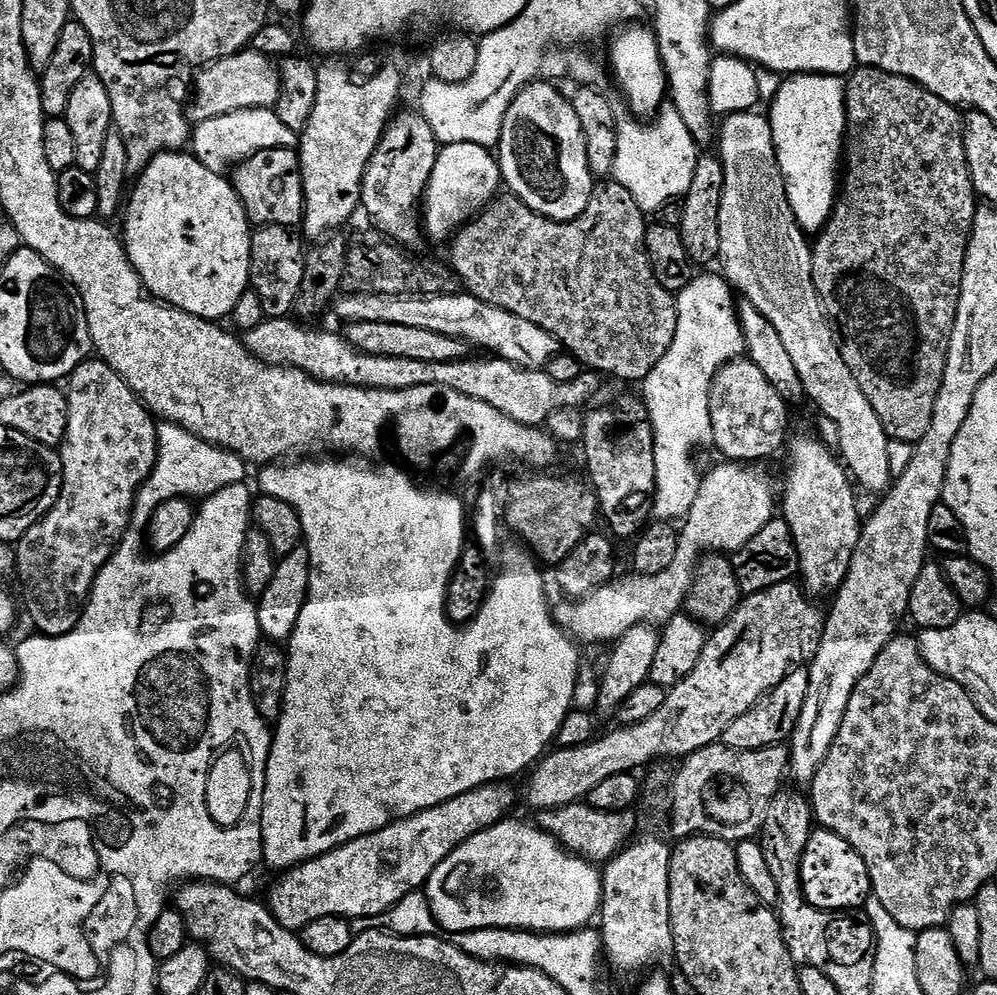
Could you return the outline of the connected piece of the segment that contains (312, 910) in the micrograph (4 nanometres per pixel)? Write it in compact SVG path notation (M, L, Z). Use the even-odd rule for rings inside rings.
M511 783L483 784L287 869L268 892L268 911L283 928L294 933L327 916L343 916L352 922L359 916L383 917L401 898L423 889L435 868L456 847L509 815L516 796L508 784Z

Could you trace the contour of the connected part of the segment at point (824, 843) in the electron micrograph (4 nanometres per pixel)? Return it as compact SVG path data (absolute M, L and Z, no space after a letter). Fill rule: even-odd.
M827 830L813 831L800 863L800 885L804 899L827 912L860 910L872 891L870 874L864 859L838 834Z

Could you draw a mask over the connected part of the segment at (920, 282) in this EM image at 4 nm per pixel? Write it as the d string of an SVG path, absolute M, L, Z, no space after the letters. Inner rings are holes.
M863 66L857 67L847 77L844 101L848 112L847 128L872 130L872 132L868 132L866 136L846 136L846 151L842 156L846 167L842 172L836 207L828 223L815 237L816 244L814 240L814 247L811 249L813 282L820 295L827 319L831 321L838 333L840 353L858 380L862 393L881 419L886 435L893 440L915 442L920 440L922 434L926 434L926 429L930 427L930 418L934 414L934 402L942 386L944 367L948 357L948 338L952 334L952 327L956 321L956 307L960 297L964 252L968 249L968 236L972 232L972 220L976 216L978 207L978 197L972 189L972 179L966 162L962 116L953 105L947 104L942 98L938 98L927 88L921 88L914 81L907 80L904 76L892 76L877 68Z

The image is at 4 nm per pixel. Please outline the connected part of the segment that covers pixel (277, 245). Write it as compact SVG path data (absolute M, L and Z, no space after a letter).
M266 224L257 227L252 234L252 257L250 258L250 281L251 291L256 291L260 299L260 308L263 315L268 318L284 318L296 307L296 299L300 297L300 287L304 284L304 258L306 255L305 245L300 245L300 240L295 236L292 228L284 228L280 224Z

